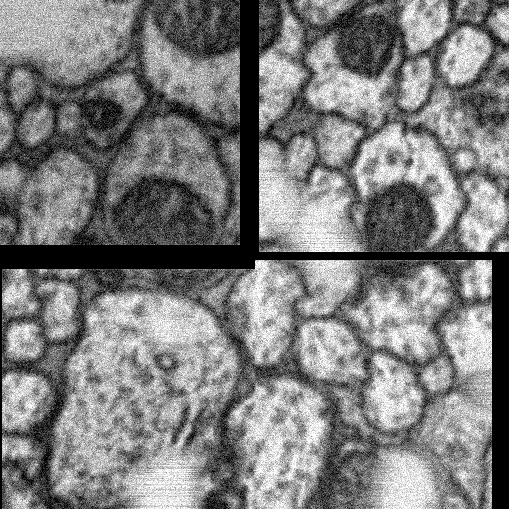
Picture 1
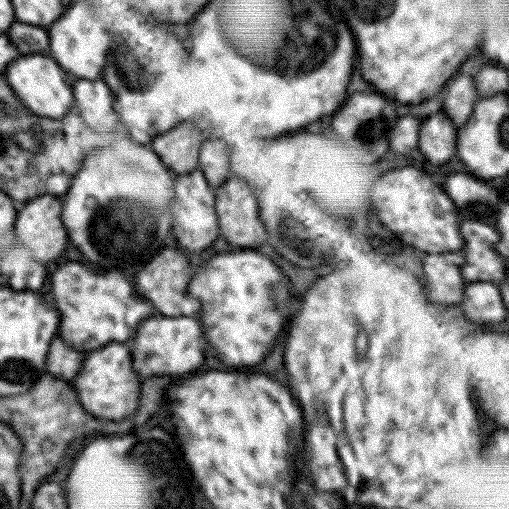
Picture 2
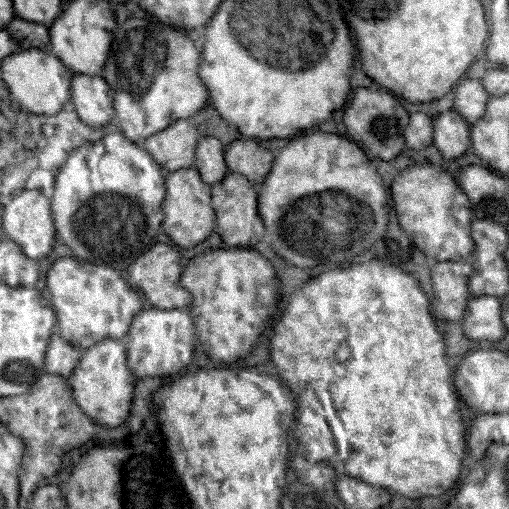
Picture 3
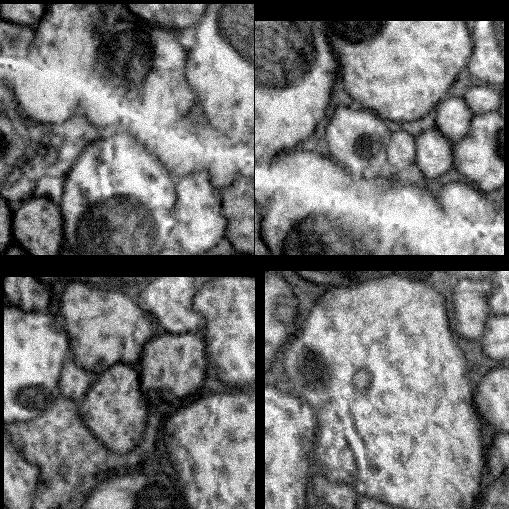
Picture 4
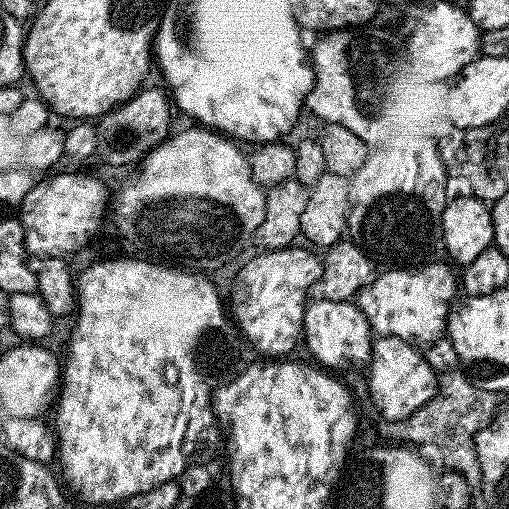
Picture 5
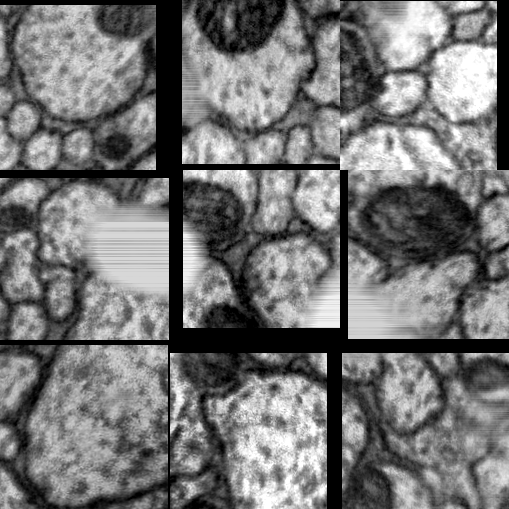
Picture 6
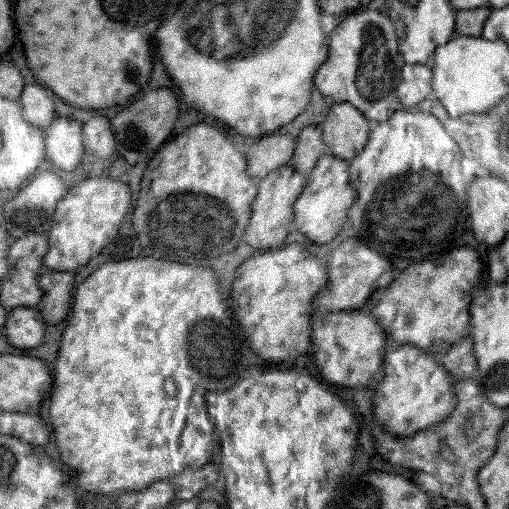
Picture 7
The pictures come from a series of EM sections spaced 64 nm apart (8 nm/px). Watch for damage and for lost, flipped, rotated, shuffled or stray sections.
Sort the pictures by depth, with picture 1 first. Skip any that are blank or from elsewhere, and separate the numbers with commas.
1, 2, 3, 4, 5, 6, 7

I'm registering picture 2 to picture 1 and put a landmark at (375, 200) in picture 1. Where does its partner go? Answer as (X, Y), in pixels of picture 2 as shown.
(147, 210)

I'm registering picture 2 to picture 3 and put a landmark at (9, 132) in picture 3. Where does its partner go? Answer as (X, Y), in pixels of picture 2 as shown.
(19, 138)

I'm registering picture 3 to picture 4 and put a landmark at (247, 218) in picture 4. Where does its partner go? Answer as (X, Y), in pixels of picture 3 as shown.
(237, 212)

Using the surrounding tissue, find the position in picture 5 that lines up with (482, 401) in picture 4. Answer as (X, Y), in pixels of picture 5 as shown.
(56, 383)

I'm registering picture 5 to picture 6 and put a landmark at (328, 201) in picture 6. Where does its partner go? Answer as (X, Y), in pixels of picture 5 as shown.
(332, 219)

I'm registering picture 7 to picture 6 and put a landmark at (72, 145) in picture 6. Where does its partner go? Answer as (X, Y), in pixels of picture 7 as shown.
(91, 135)

